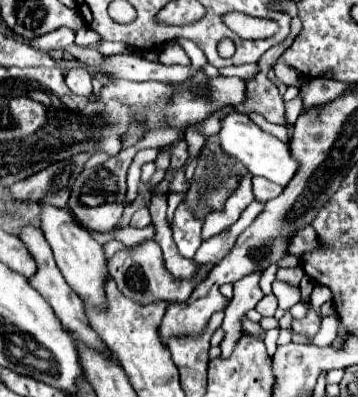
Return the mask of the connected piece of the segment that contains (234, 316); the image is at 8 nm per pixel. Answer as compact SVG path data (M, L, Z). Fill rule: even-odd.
M253 272L235 282L235 296L225 308L225 320L221 326L225 330L225 340L221 342L221 348L223 348L221 356L229 356L233 352L237 340L243 336L241 318L247 314L247 310L255 308L257 302L263 298L259 278L261 278L261 272Z

